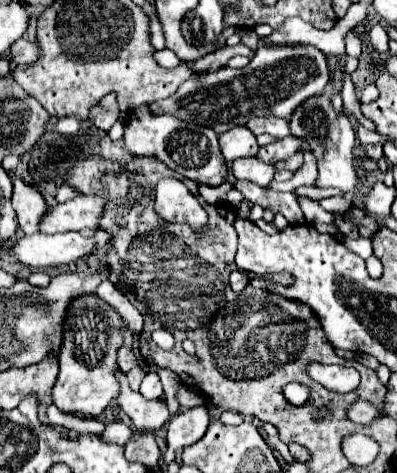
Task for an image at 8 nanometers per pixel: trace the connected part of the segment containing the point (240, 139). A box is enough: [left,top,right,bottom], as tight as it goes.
[219,127,259,165]

